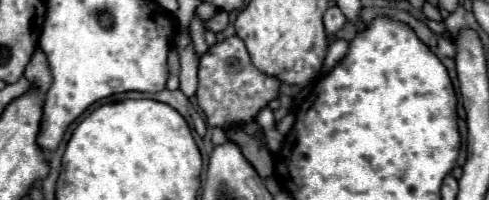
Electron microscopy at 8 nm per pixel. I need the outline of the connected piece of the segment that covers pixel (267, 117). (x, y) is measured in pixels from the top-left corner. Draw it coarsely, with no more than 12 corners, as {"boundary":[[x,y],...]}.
{"boundary":[[263,107],[255,121],[263,129],[273,129],[275,119],[269,107]]}

